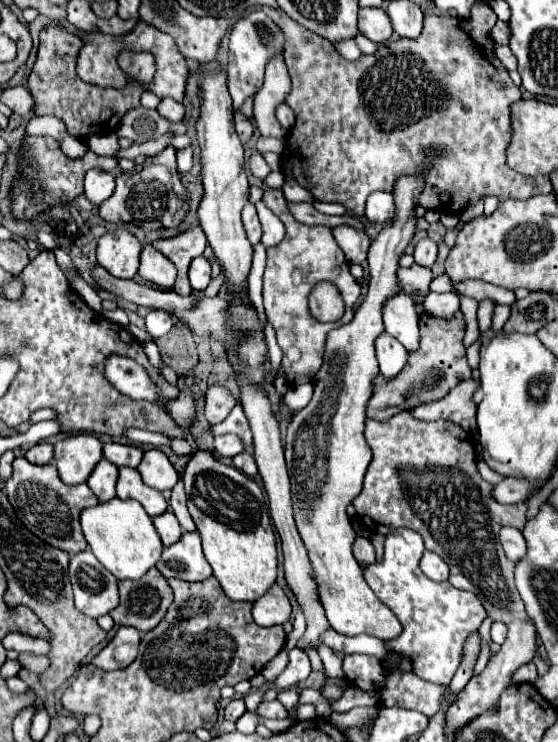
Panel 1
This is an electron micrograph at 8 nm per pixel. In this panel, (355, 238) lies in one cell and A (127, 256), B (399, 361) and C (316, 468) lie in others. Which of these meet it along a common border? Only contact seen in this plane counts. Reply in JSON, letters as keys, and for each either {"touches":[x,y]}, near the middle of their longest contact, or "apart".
{"A":"apart","B":"apart","C":{"touches":[367,252]}}

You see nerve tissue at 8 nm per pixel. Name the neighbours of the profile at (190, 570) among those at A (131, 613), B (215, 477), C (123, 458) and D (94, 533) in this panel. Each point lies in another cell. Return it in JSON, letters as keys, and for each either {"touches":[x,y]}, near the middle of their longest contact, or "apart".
{"A":{"touches":[161,573]},"B":{"touches":[204,554]},"C":"apart","D":{"touches":[159,557]}}

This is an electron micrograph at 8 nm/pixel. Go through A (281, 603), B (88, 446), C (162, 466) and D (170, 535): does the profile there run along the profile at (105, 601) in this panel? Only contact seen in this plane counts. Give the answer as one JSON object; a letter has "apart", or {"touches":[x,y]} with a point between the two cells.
{"A":"apart","B":"apart","C":"apart","D":"apart"}

